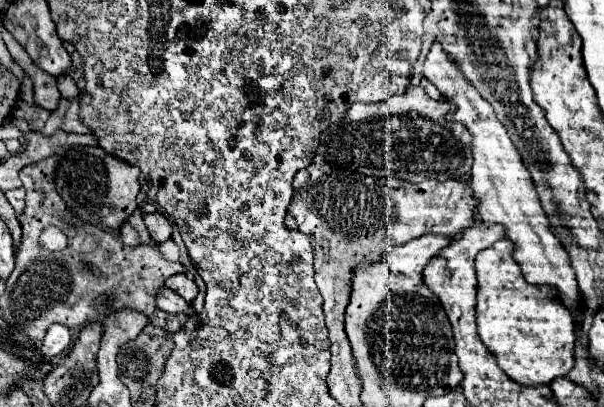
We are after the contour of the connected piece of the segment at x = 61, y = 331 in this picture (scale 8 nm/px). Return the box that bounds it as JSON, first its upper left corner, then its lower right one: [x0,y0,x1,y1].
[41,325,71,357]

